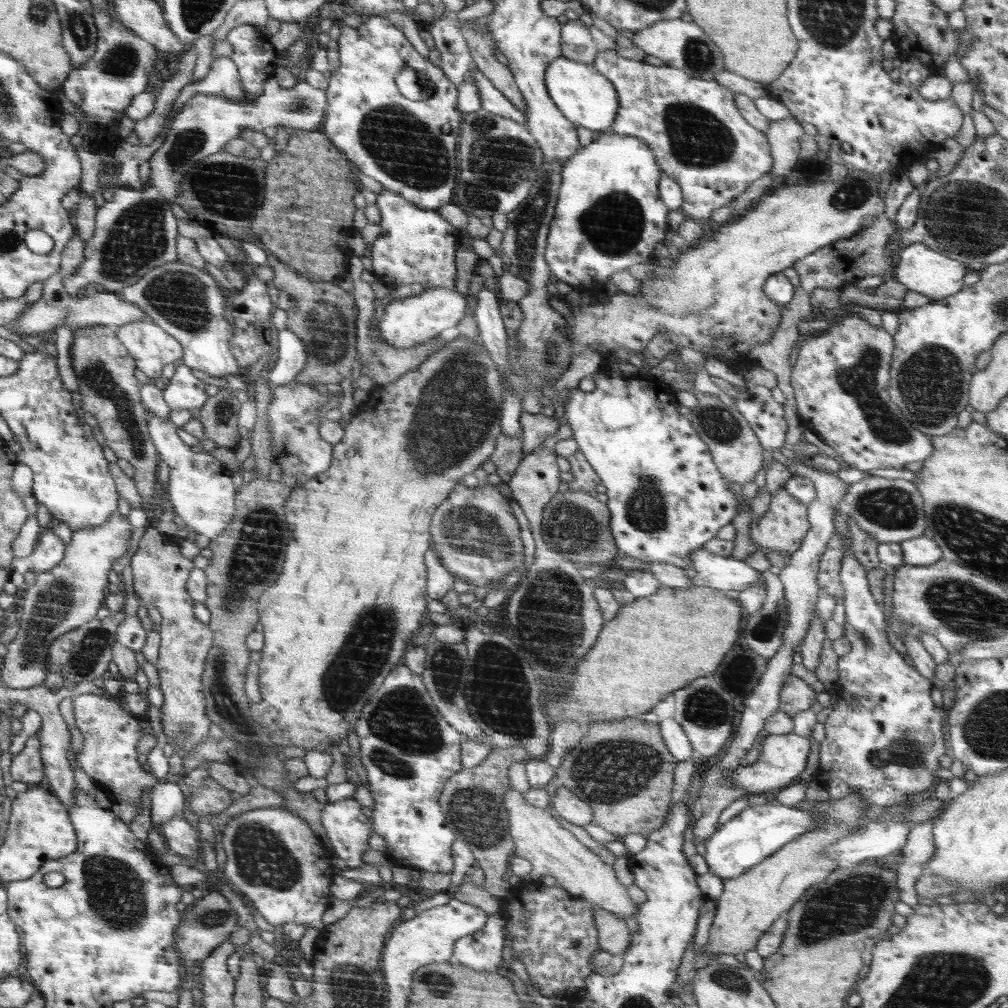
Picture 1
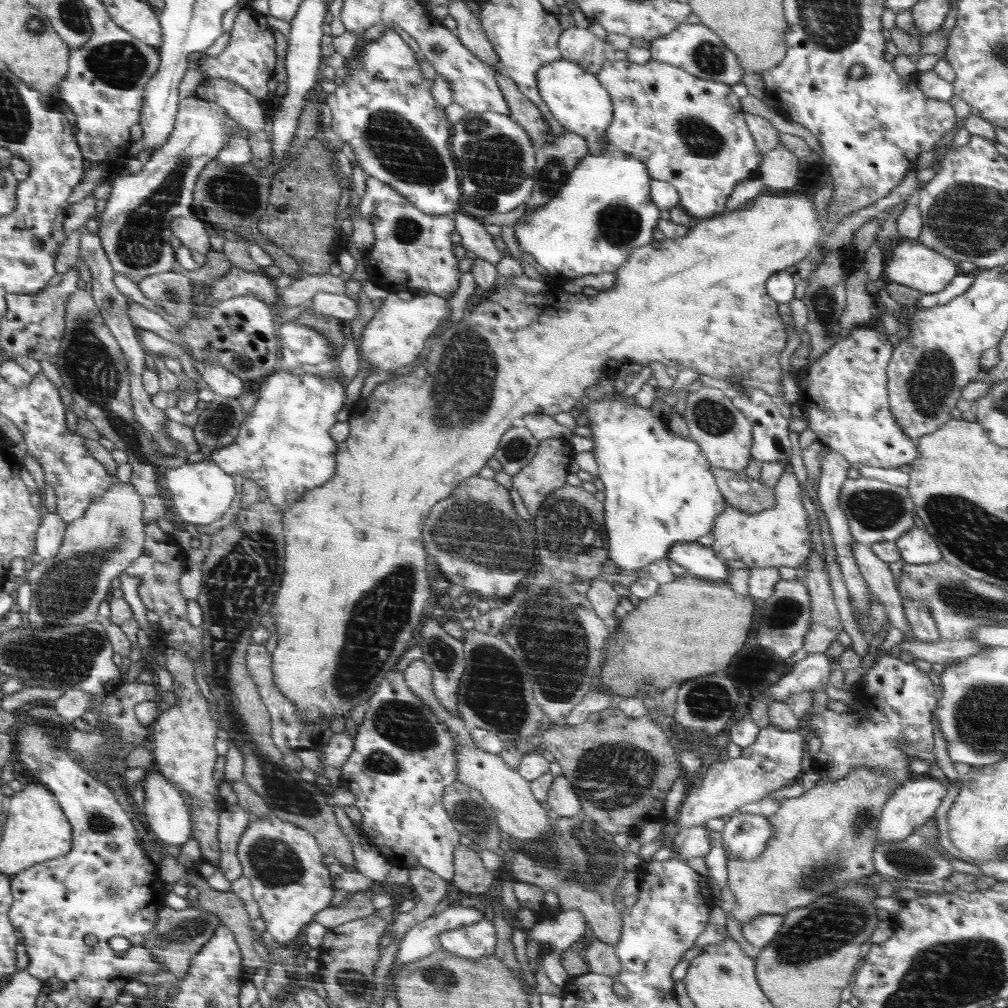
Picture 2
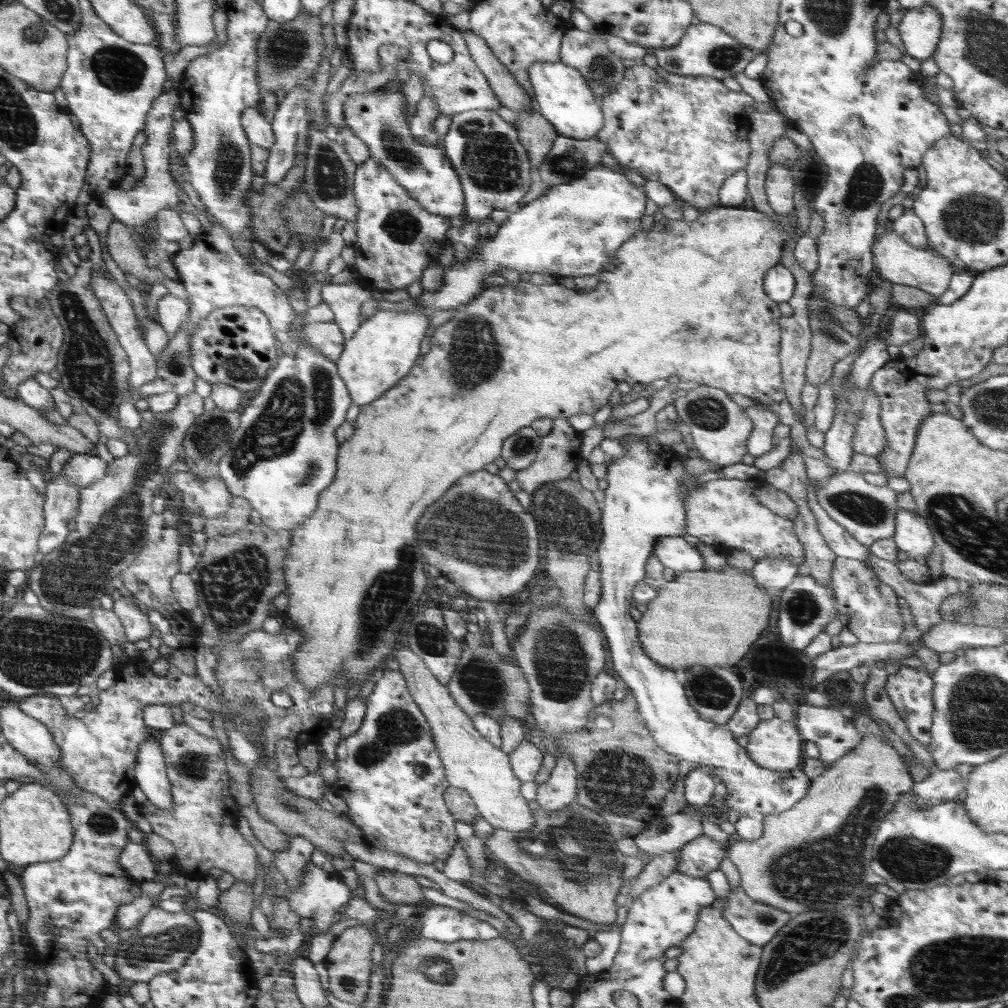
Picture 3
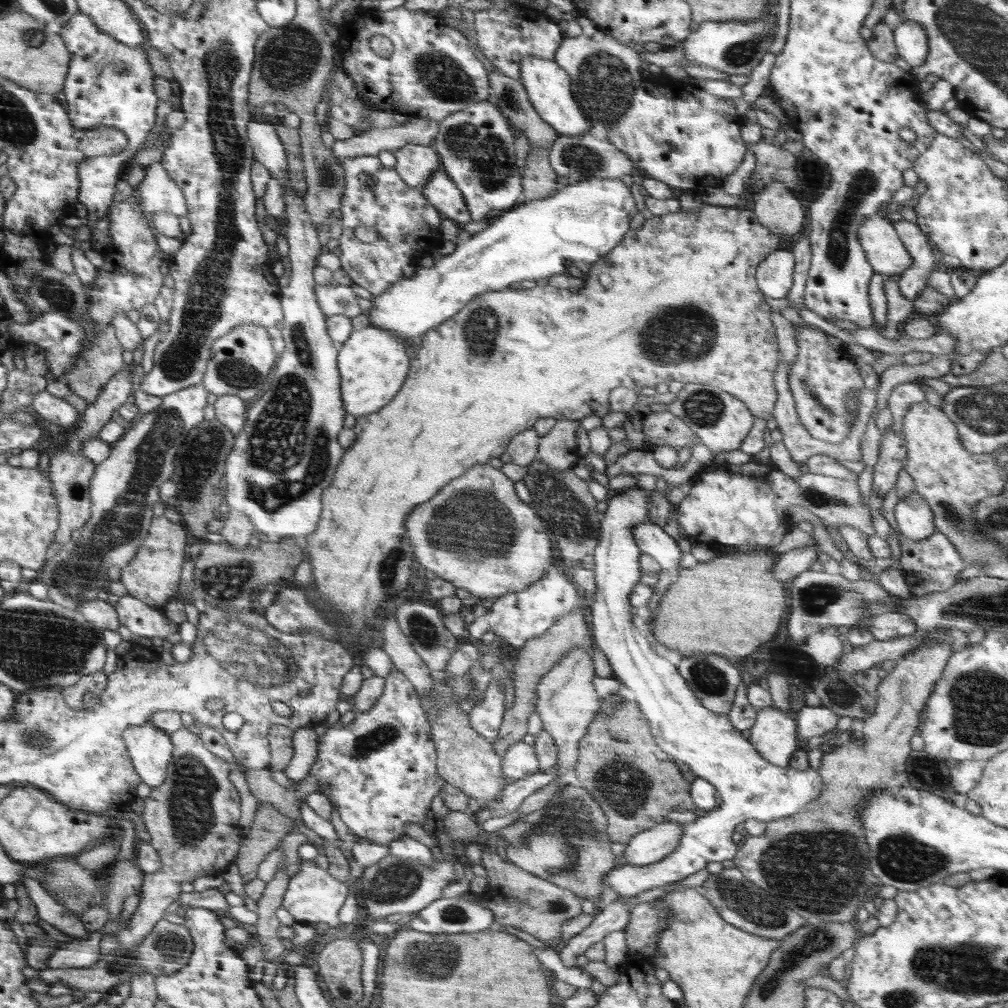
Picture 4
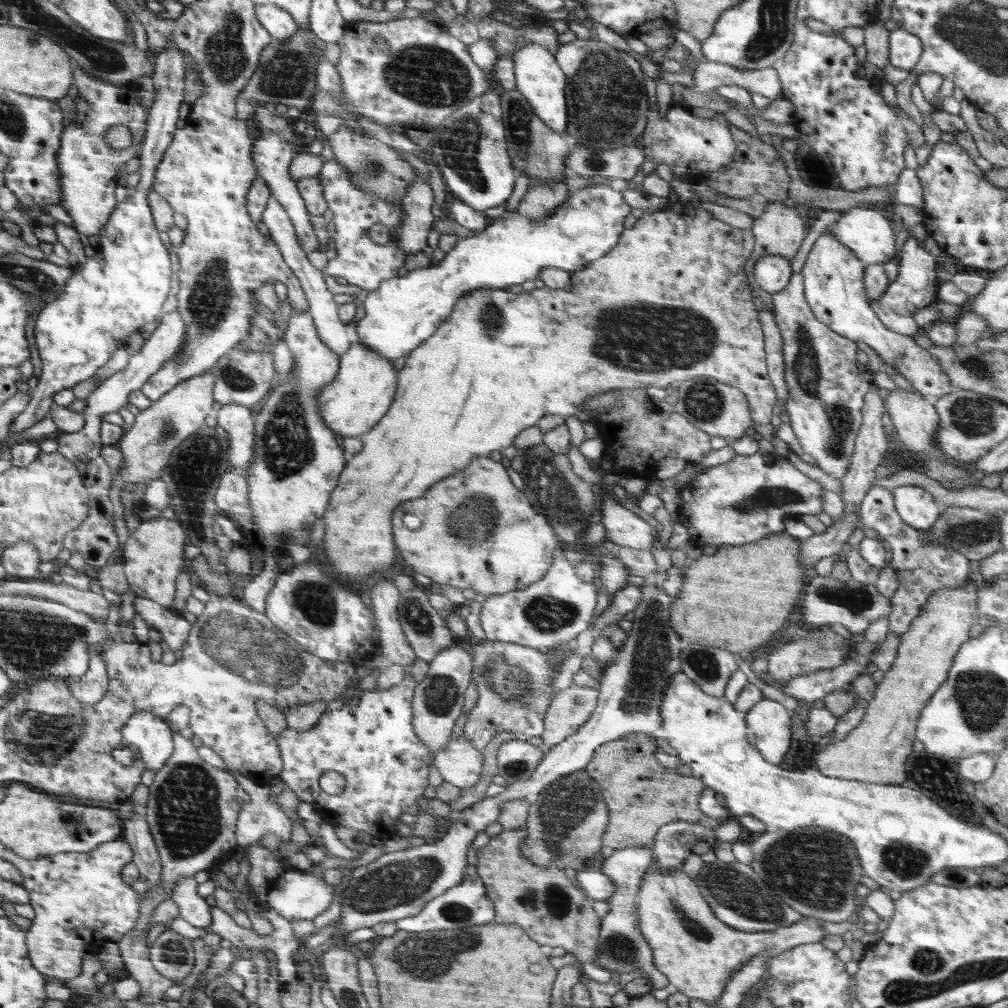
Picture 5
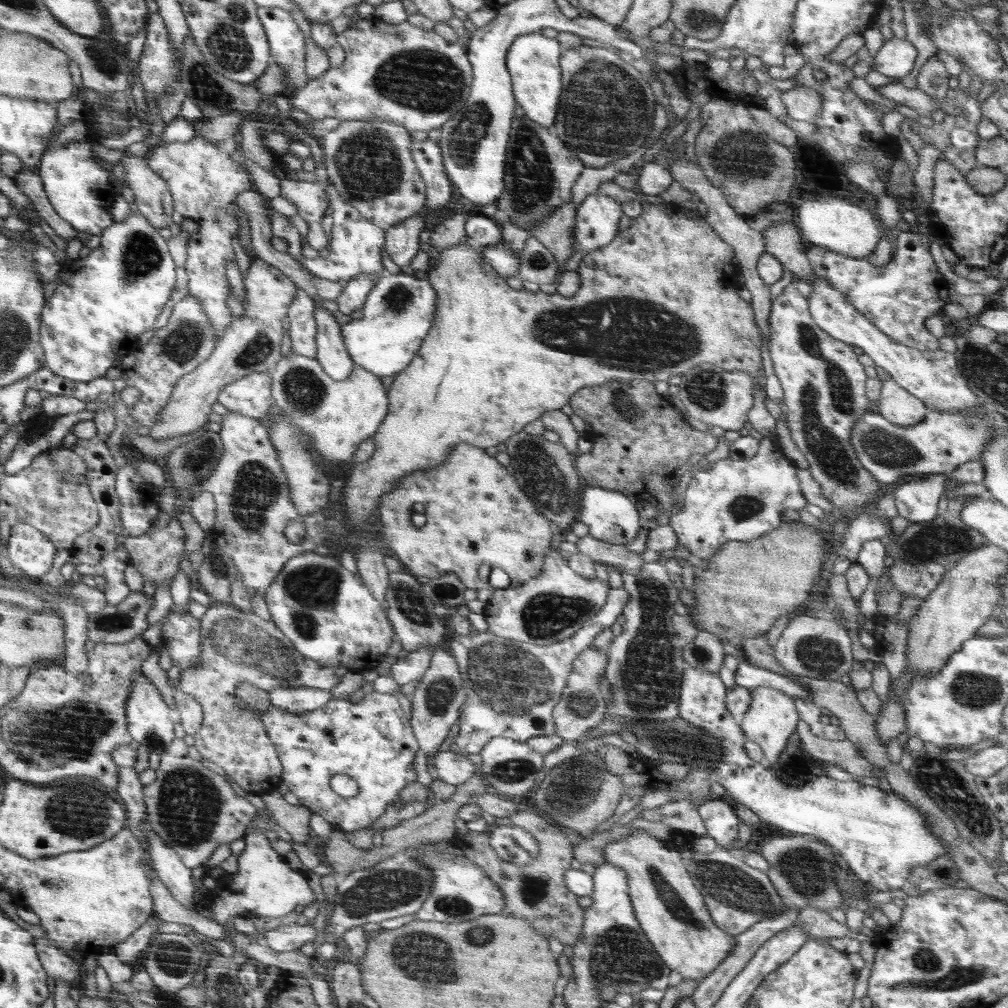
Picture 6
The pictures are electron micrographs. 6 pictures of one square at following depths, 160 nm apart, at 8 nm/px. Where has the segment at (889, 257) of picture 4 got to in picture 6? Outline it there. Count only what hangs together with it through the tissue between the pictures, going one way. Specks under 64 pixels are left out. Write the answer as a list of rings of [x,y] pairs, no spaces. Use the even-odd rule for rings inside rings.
[[[837,196],[804,200],[798,209],[798,228],[807,244],[818,245],[852,258],[866,258],[879,244],[882,227],[878,216]]]

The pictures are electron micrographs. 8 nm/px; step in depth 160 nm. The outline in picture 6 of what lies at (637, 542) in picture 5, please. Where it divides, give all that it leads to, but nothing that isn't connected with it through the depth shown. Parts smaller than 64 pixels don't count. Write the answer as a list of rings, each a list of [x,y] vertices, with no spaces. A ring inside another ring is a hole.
[[[588,486],[583,493],[583,508],[580,522],[588,526],[588,535],[608,544],[627,545],[636,538],[643,522],[638,517],[635,502],[627,495],[598,486]]]

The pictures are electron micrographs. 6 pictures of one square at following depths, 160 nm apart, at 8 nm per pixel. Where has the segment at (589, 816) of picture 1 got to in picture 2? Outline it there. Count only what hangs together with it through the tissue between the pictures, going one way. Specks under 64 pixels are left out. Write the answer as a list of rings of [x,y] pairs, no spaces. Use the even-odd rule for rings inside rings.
[[[563,774],[554,779],[544,805],[553,817],[572,817],[582,812],[579,795]]]

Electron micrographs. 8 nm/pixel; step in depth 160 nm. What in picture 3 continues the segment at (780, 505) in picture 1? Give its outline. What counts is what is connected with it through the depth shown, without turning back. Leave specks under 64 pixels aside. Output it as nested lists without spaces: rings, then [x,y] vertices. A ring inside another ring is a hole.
[[[754,479],[710,480],[686,498],[686,532],[704,544],[744,550],[756,561],[776,557],[792,561],[795,565],[803,564],[805,552],[794,534],[793,520],[778,516],[757,501],[754,487],[758,488],[762,483],[762,480]]]

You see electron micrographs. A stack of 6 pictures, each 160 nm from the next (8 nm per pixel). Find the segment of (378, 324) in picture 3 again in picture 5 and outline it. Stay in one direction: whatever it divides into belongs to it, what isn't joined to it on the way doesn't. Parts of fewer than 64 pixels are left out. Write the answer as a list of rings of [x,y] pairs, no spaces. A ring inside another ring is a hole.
[[[353,337],[350,349],[340,357],[340,373],[320,393],[320,412],[326,425],[335,430],[341,440],[348,436],[361,437],[388,413],[392,398],[396,398],[396,390],[396,372],[392,368],[392,360],[378,355],[368,344]]]

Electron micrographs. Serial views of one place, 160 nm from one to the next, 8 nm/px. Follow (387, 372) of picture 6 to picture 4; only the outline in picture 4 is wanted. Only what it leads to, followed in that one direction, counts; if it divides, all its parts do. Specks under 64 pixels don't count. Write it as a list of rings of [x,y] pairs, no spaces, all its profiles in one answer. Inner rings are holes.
[[[589,178],[560,186],[552,196],[522,202],[516,210],[505,211],[504,216],[494,220],[490,226],[475,233],[466,242],[456,244],[452,254],[438,257],[432,267],[417,266],[412,277],[404,277],[400,282],[392,284],[386,292],[373,295],[369,322],[411,340],[420,335],[424,336],[431,328],[442,325],[474,298],[484,293],[508,289],[514,282],[538,281],[555,274],[584,279],[596,262],[620,244],[629,232],[628,222],[636,214],[638,208],[630,190],[616,178]]]

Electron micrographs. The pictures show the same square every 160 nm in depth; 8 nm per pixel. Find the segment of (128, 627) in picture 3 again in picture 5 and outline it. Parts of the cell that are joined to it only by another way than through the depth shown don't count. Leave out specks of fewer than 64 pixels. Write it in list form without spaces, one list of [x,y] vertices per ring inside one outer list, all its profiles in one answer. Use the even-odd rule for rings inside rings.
[[[142,597],[134,600],[134,608],[149,626],[161,634],[161,640],[167,642],[170,650],[183,650],[193,626],[171,607],[165,607],[157,602]]]

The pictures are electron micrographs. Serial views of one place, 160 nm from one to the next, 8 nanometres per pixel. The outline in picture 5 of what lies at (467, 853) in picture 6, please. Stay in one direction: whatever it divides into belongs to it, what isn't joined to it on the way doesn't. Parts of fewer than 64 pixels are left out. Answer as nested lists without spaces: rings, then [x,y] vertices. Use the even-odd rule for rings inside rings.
[[[526,826],[512,832],[500,832],[476,854],[476,870],[486,888],[488,900],[494,905],[494,921],[517,924],[547,949],[561,946],[575,955],[580,963],[593,963],[598,960],[601,919],[583,892],[575,888],[556,863],[548,868],[538,868],[522,856],[518,849],[524,837]]]

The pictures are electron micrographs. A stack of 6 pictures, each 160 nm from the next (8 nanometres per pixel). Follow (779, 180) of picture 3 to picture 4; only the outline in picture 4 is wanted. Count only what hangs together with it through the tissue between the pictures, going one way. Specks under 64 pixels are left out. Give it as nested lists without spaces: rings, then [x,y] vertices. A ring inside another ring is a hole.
[[[781,182],[766,185],[756,198],[753,212],[758,222],[781,240],[781,247],[790,246],[804,226],[806,212],[799,199],[795,191]]]

